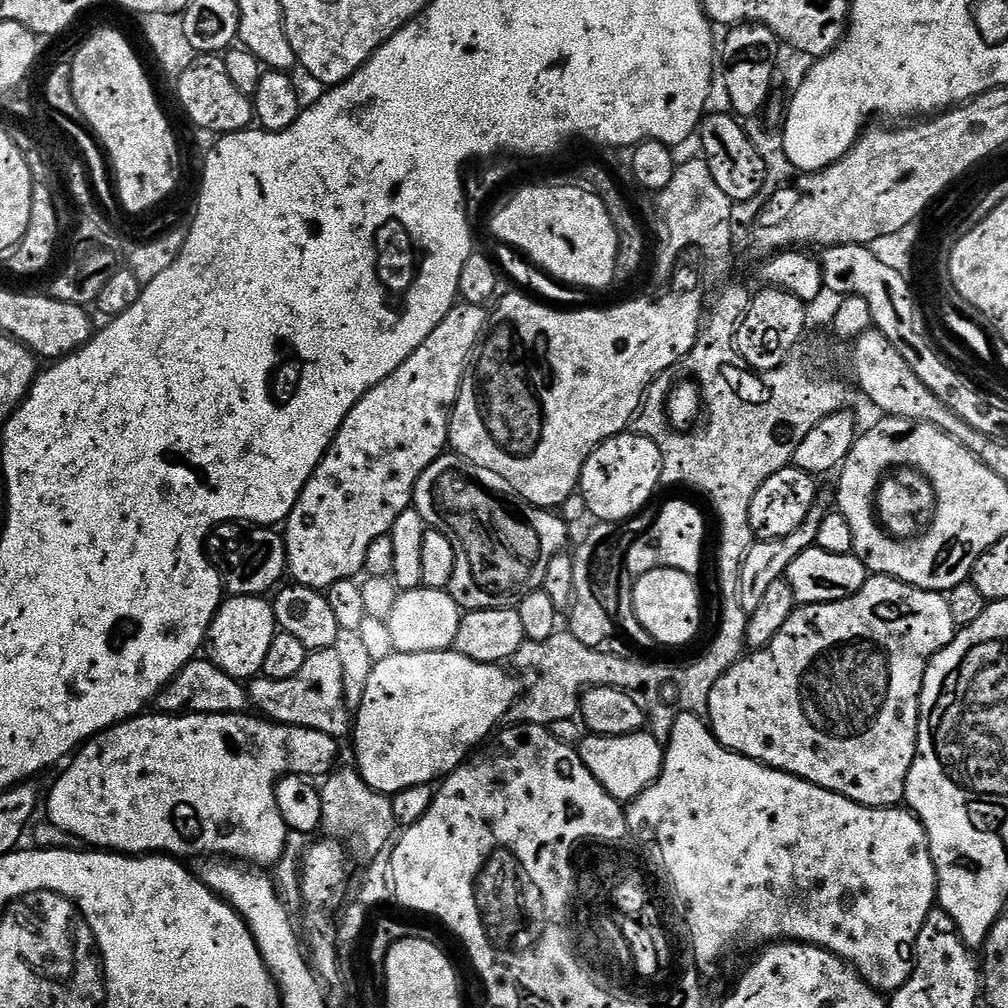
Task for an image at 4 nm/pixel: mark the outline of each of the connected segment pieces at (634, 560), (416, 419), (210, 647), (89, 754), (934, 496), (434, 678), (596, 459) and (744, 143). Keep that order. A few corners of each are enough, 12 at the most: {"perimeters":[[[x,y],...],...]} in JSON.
{"perimeters":[[[688,500],[664,505],[627,545],[633,578],[706,564],[704,516]],[[457,303],[346,414],[282,535],[295,583],[361,575],[449,447],[488,324]],[[228,596],[206,656],[241,682],[261,675],[278,625],[264,596]],[[256,714],[92,737],[47,819],[96,850],[275,866],[284,776],[337,737]],[[890,462],[868,498],[896,544],[934,534],[938,490],[920,466]],[[455,650],[375,661],[360,778],[395,794],[460,767],[521,695]],[[635,431],[602,442],[579,495],[624,522],[661,487],[662,454]],[[735,115],[698,129],[714,182],[737,204],[764,192],[766,162]]]}

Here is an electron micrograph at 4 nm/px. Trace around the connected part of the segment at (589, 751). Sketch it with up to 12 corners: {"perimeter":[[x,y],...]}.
{"perimeter":[[648,730],[585,735],[586,770],[631,802],[658,778],[665,745]]}

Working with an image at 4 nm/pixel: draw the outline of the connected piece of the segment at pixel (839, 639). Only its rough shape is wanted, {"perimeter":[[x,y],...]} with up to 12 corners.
{"perimeter":[[869,575],[710,690],[720,745],[903,801],[945,593]]}

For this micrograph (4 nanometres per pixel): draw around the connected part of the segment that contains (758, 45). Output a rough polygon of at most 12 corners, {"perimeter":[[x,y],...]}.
{"perimeter":[[761,24],[731,27],[722,76],[740,118],[771,99],[780,41]]}

